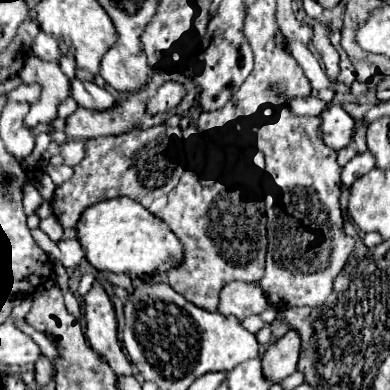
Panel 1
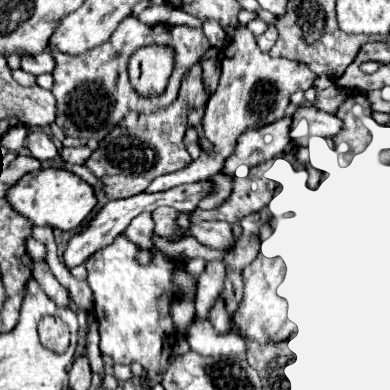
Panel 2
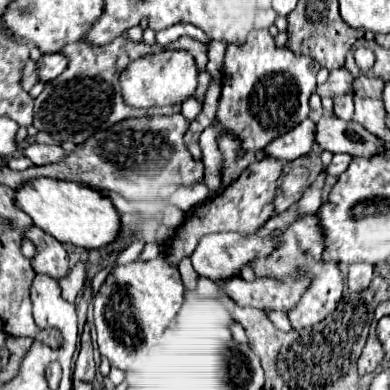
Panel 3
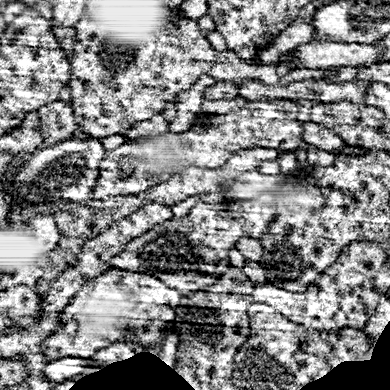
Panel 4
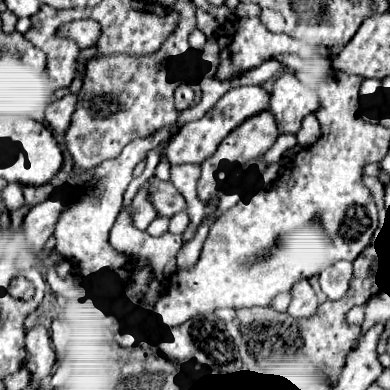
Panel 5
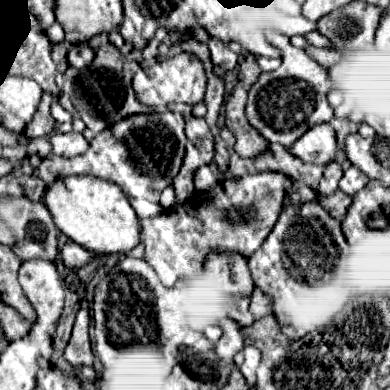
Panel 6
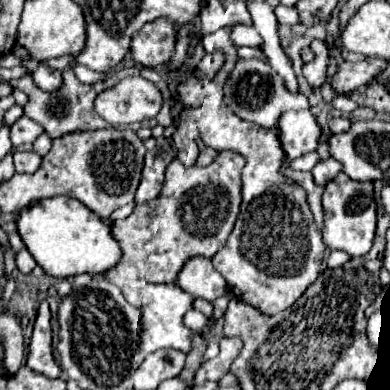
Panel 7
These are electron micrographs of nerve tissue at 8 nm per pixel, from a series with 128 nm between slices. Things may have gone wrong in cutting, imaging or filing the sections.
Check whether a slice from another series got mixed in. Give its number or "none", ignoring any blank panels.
4

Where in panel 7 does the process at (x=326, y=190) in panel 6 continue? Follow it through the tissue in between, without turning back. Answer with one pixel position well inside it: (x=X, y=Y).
(x=309, y=162)

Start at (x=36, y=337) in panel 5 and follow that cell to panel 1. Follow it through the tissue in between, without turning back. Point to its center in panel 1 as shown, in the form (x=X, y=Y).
(x=103, y=338)

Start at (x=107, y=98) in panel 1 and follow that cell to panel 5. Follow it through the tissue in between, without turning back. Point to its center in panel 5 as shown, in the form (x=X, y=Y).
(x=23, y=3)

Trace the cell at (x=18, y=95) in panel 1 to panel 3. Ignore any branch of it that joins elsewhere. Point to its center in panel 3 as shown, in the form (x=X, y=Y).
(x=77, y=103)

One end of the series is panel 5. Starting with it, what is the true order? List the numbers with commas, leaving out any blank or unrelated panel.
5, 2, 3, 6, 7, 1

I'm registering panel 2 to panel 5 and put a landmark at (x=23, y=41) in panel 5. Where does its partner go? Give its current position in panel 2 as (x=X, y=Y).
(x=40, y=95)

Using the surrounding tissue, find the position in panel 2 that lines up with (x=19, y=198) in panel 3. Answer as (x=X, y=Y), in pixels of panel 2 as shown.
(x=30, y=192)

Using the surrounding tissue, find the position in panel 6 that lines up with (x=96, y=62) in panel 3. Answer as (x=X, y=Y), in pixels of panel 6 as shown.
(x=111, y=54)

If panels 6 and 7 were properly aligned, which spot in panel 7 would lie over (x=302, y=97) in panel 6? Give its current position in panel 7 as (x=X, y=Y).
(x=270, y=85)

